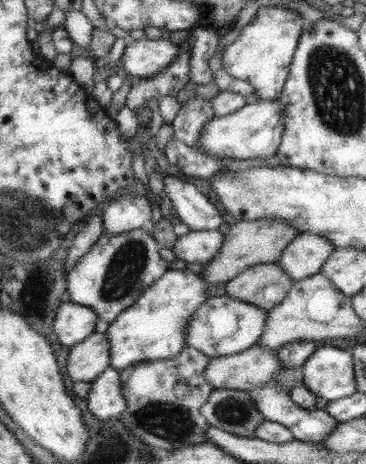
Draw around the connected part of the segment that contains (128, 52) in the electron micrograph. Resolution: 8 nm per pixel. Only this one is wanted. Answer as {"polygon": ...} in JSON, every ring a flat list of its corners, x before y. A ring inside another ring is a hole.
{"polygon":[[143,37,129,40,123,55,123,68,127,73,140,78,165,71,179,55,179,44,159,38]]}

